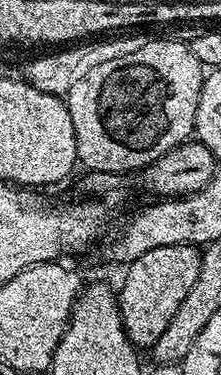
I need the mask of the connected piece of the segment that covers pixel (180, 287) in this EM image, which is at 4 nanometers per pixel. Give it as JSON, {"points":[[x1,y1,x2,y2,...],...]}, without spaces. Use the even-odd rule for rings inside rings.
{"points":[[192,243,185,245,159,245,159,249,151,249,143,253,136,261,128,264,125,280,119,287,121,316,127,337,138,349,151,349,159,337,163,337,167,325,171,325,171,317,179,313,179,305,183,305,183,297,191,293,191,285,195,285,195,277,199,277,202,252]]}

